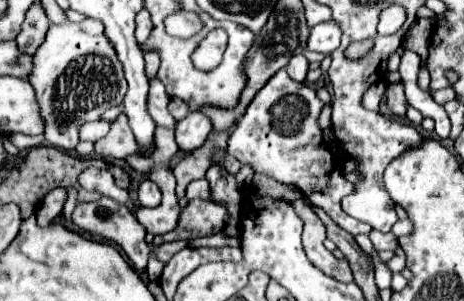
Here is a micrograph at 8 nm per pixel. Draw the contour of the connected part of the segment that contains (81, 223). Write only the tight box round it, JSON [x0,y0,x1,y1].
[73,197,151,271]

